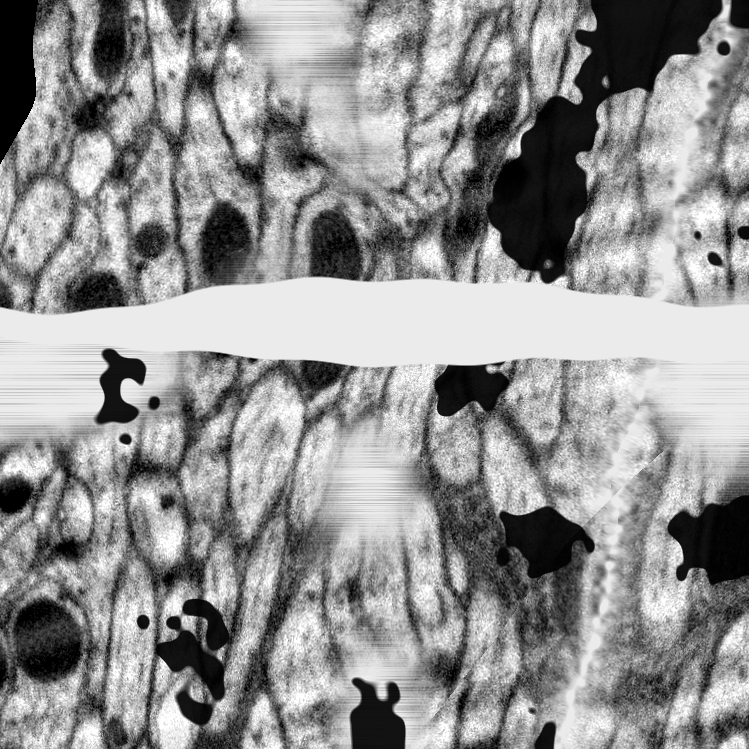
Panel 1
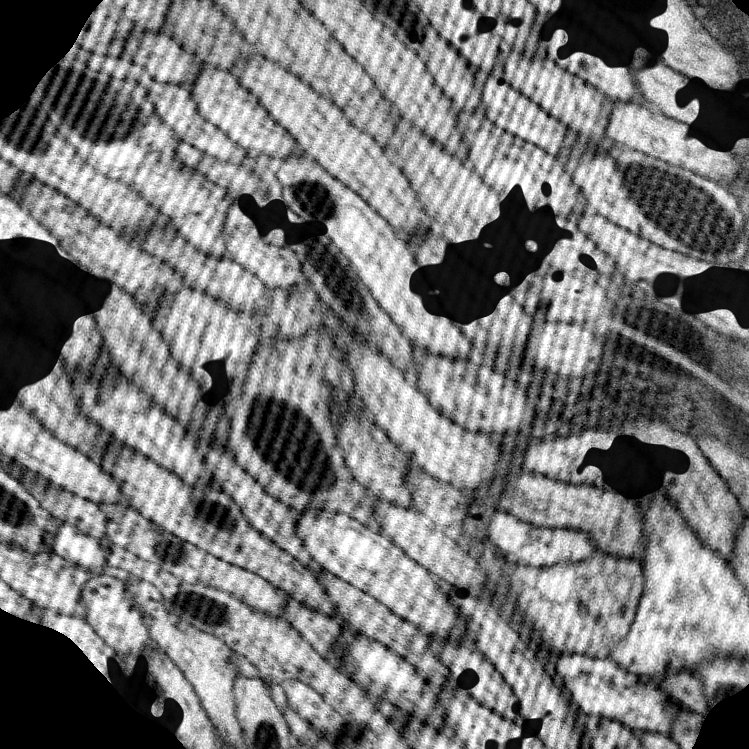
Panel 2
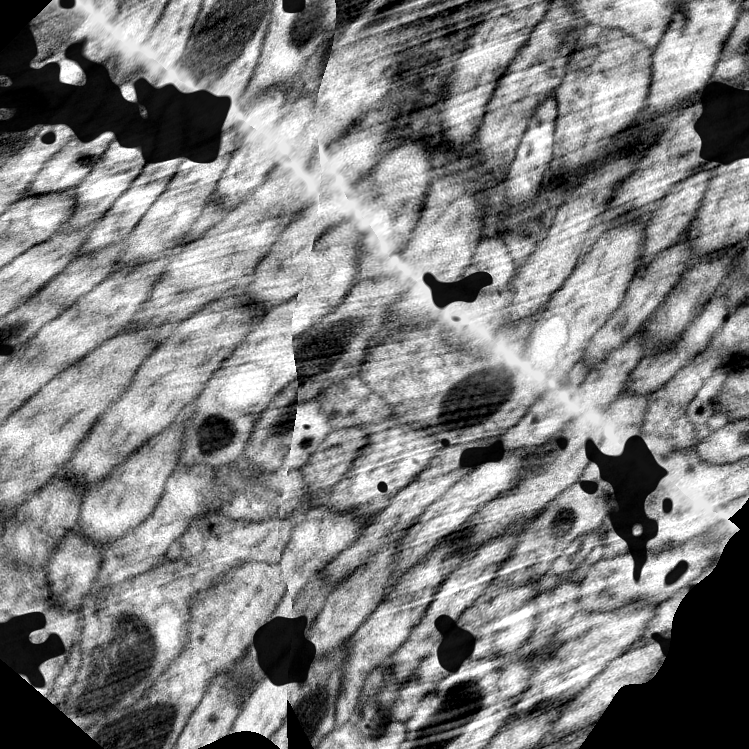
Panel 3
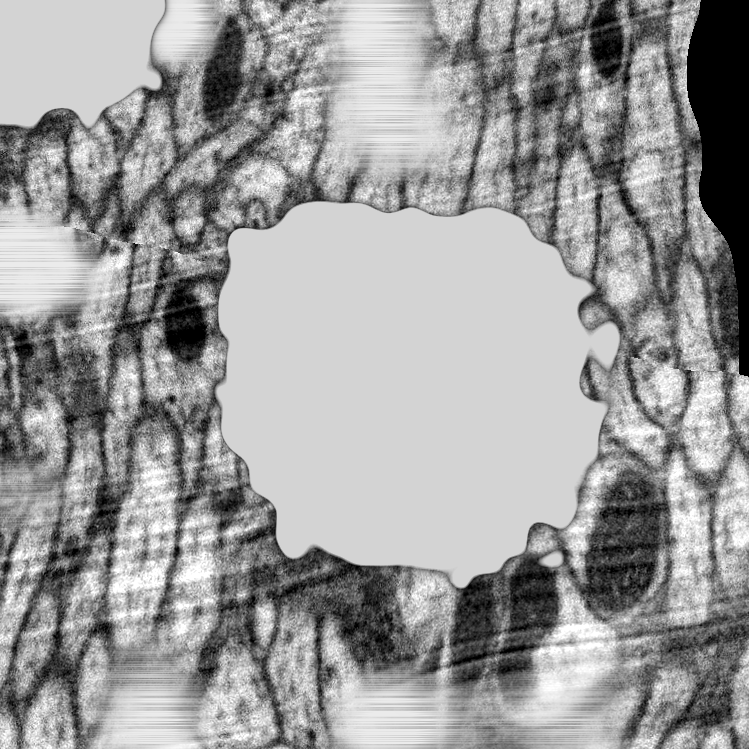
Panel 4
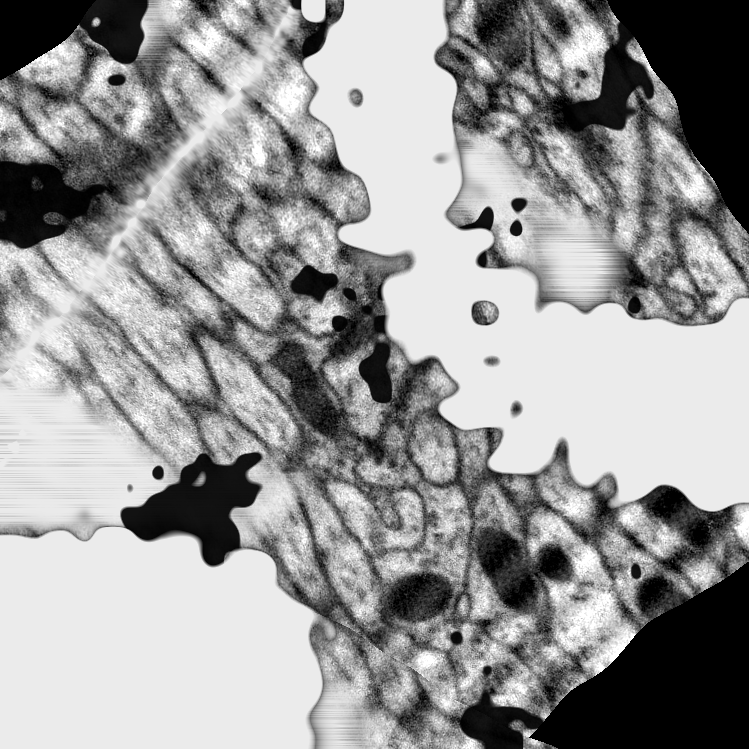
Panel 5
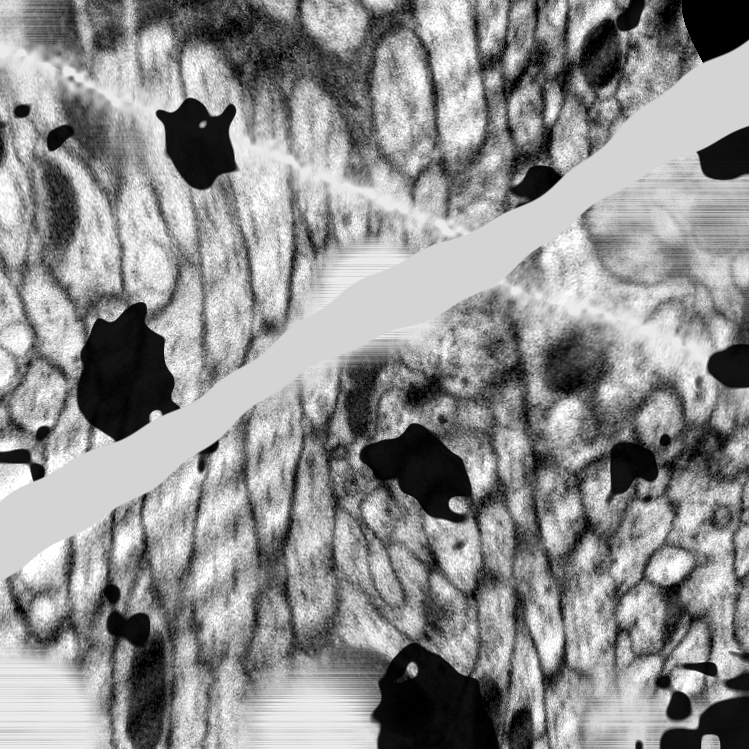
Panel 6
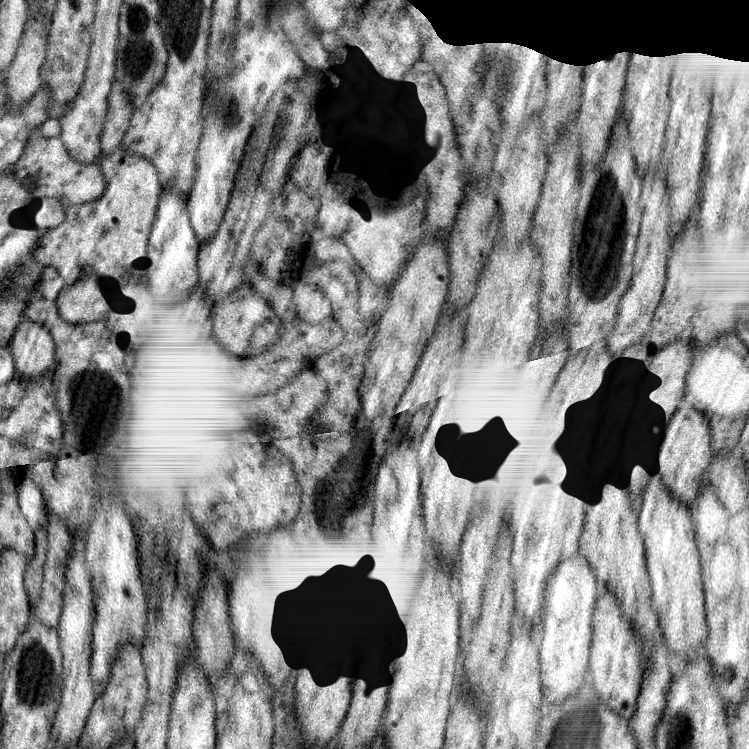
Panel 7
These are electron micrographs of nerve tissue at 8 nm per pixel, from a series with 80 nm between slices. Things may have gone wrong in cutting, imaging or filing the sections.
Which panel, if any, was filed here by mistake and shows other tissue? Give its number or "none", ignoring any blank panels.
none

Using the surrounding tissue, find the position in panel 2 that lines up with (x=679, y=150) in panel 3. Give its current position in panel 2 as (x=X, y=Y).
(x=545, y=700)

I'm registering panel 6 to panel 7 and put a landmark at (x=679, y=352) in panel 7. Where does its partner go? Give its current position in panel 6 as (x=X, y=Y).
(x=82, y=568)

